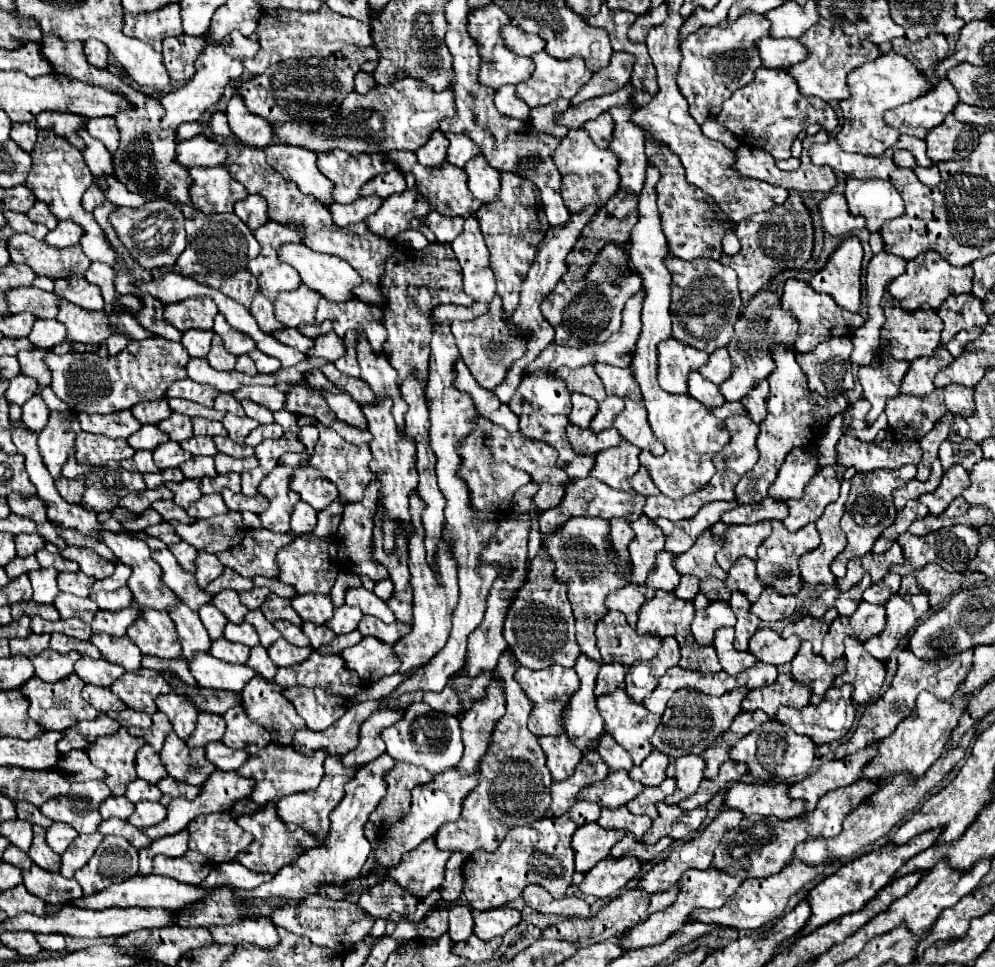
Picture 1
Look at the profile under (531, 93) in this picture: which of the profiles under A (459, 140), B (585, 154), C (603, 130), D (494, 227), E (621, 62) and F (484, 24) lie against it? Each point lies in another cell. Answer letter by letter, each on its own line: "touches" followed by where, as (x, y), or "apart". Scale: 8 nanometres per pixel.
A: apart
B: apart
C: apart
D: apart
E: touches (581, 87)
F: touches (531, 73)

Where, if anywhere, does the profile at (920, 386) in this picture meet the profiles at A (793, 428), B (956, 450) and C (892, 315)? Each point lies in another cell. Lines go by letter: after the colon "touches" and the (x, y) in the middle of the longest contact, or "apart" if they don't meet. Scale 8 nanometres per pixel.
A: apart
B: apart
C: touches (926, 356)

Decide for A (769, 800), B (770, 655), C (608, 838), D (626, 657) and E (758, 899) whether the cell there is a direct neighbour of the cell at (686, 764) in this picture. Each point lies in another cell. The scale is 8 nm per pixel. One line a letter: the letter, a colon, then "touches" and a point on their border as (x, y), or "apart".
A: apart
B: apart
C: apart
D: apart
E: apart

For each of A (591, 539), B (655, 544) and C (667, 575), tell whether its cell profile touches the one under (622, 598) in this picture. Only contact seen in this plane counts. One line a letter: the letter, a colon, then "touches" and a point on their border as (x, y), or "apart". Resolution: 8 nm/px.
A: touches (611, 593)
B: touches (637, 583)
C: touches (645, 593)

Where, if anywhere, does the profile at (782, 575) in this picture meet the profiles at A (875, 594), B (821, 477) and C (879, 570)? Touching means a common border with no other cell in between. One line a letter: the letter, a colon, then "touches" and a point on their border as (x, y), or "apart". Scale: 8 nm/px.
A: apart
B: touches (795, 531)
C: apart

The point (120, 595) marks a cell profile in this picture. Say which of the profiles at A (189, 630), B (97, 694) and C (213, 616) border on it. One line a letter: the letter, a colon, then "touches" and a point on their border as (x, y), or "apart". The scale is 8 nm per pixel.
A: apart
B: apart
C: apart

